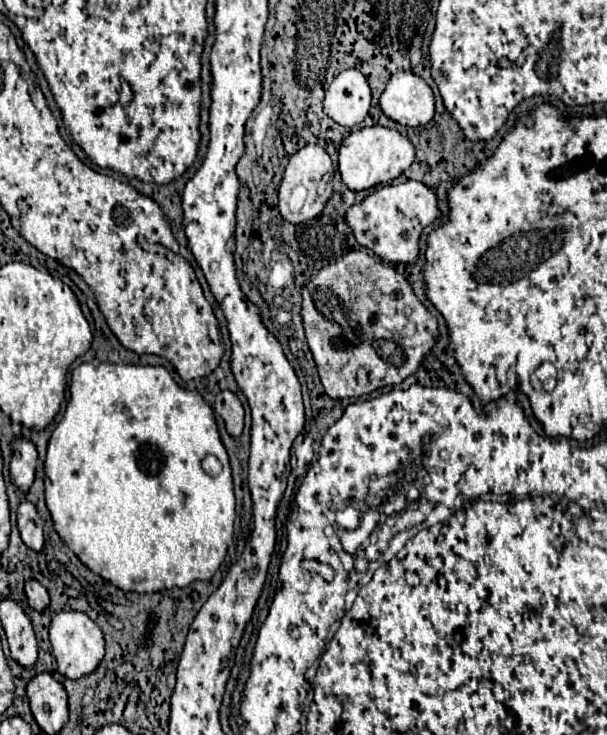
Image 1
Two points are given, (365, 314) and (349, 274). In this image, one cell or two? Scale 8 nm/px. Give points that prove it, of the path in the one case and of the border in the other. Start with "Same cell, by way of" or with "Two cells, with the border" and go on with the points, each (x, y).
Same cell, by way of (362, 293)

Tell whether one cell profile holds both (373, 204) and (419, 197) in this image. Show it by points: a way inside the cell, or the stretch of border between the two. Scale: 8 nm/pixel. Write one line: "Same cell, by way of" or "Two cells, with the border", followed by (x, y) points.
Same cell, by way of (411, 201)

